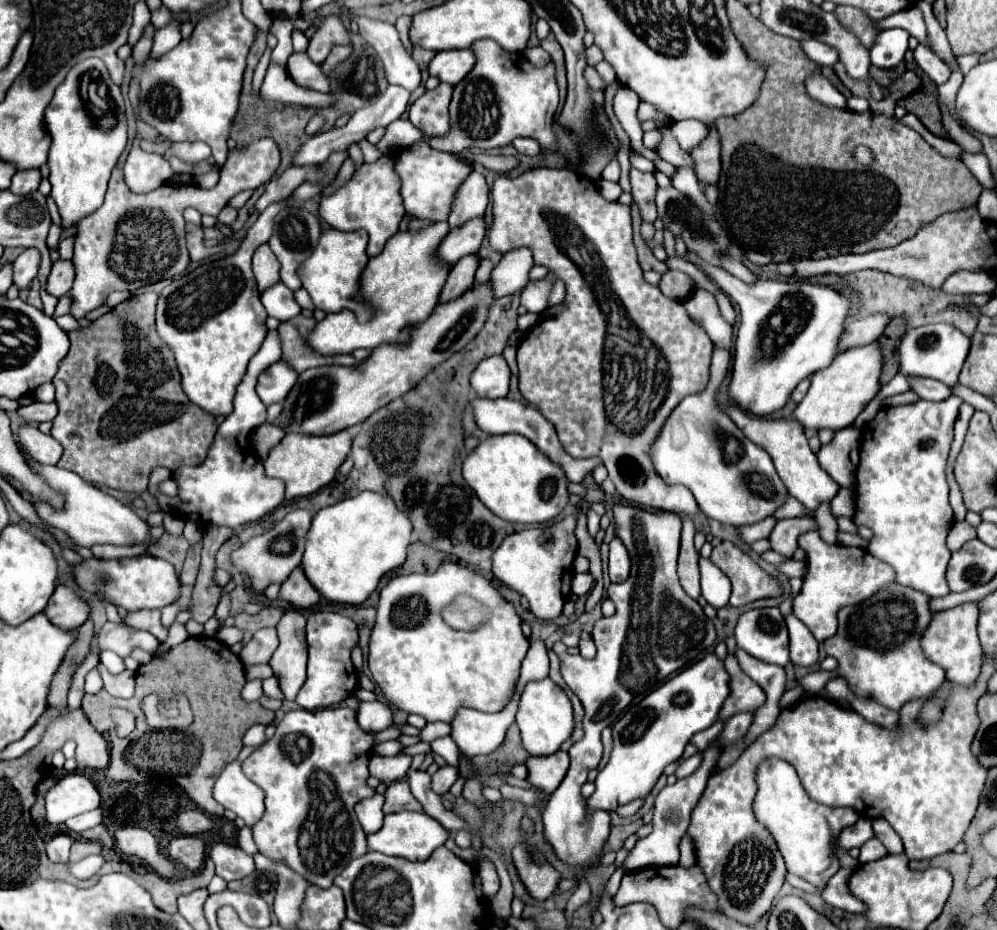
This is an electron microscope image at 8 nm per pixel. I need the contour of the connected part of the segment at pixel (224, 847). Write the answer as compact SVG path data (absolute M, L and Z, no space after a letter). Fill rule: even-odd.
M215 840L209 844L209 858L215 862L215 872L223 880L241 880L255 870L255 862L235 842Z

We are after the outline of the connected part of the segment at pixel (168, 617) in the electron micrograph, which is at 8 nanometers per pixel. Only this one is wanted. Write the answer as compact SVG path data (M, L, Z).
M169 604L169 606L165 606L163 610L161 610L161 624L165 626L165 628L169 628L173 622L175 622L175 616L177 616L177 612L181 612L183 608L179 606L179 604Z

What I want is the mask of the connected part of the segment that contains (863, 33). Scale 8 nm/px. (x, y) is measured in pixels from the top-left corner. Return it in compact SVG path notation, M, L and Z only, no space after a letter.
M837 6L833 12L839 20L839 24L843 24L849 32L853 32L861 44L865 48L871 48L871 44L875 42L875 36L881 32L875 22L871 22L869 16L865 16L863 10L853 8L853 6Z

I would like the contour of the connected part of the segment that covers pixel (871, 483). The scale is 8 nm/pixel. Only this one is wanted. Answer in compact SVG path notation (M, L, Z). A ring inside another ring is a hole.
M951 396L943 402L919 400L915 404L905 404L905 406L887 406L881 408L879 414L869 422L869 426L863 428L861 436L861 452L859 452L861 460L855 476L857 484L855 484L853 522L857 526L867 526L873 530L875 536L869 542L867 550L895 570L897 576L895 580L899 584L923 590L931 598L949 594L945 582L945 568L951 552L945 546L945 538L953 522L953 510L949 506L947 458L953 442L953 422L959 414L961 404L963 400L959 400L959 396ZM907 520L919 520L919 526L913 526L913 522Z

